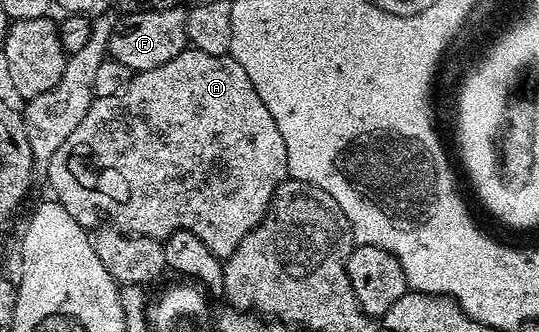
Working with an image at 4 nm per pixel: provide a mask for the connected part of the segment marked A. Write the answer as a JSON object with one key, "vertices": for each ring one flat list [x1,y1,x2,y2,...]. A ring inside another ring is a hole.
{"vertices":[[187,47,183,53,176,55,176,59,168,59,160,67,152,67,143,73,134,73,130,81,120,91,112,95,95,97,94,102,88,107,88,115,80,119,80,127,60,143,60,151,52,155,50,166,44,171,45,176,50,176,50,189,53,200,58,201,80,223,82,228,90,231,103,224,102,217,107,217,109,224,115,229,131,234,135,237,156,237,167,239,179,229,186,229,196,235,208,250,215,256,225,259,240,247,240,239,248,235,262,219,272,195,278,190,280,182,288,177,288,151,284,147,284,135,280,135,280,127,276,127,276,119,268,115,268,107,264,107,264,99,256,95,256,87,252,87,252,79,248,79,244,67,236,63,236,59,229,55,208,55,208,51,200,51]]}

